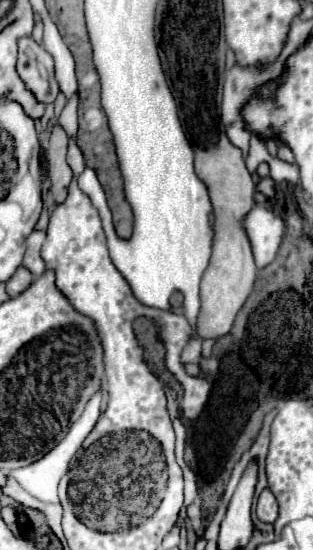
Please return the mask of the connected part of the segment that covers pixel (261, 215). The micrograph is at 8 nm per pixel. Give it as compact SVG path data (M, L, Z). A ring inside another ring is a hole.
M256 204L248 212L248 216L244 216L244 228L252 246L254 262L258 270L262 270L274 260L278 252L278 246L284 236L284 222L264 206Z

